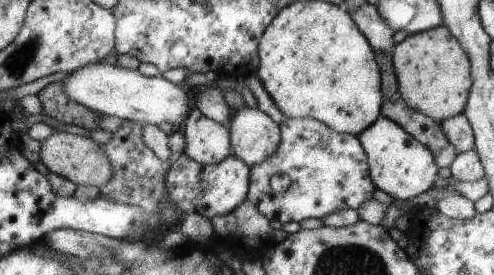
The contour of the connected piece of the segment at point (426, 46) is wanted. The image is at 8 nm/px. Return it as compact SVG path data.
M446 26L409 34L392 51L400 93L411 109L444 122L466 110L472 85L472 61Z

